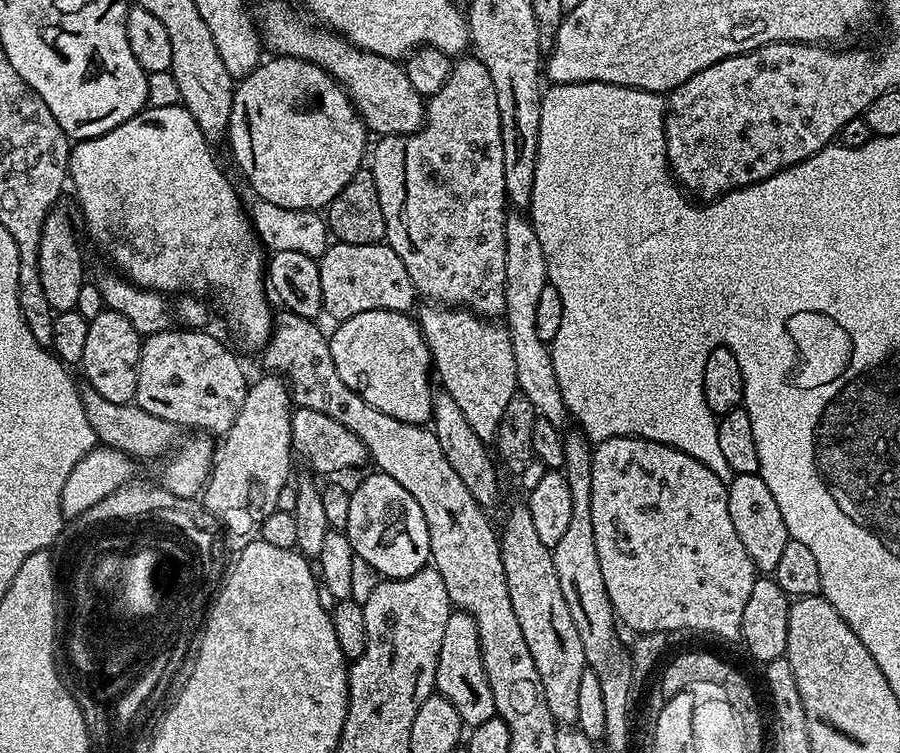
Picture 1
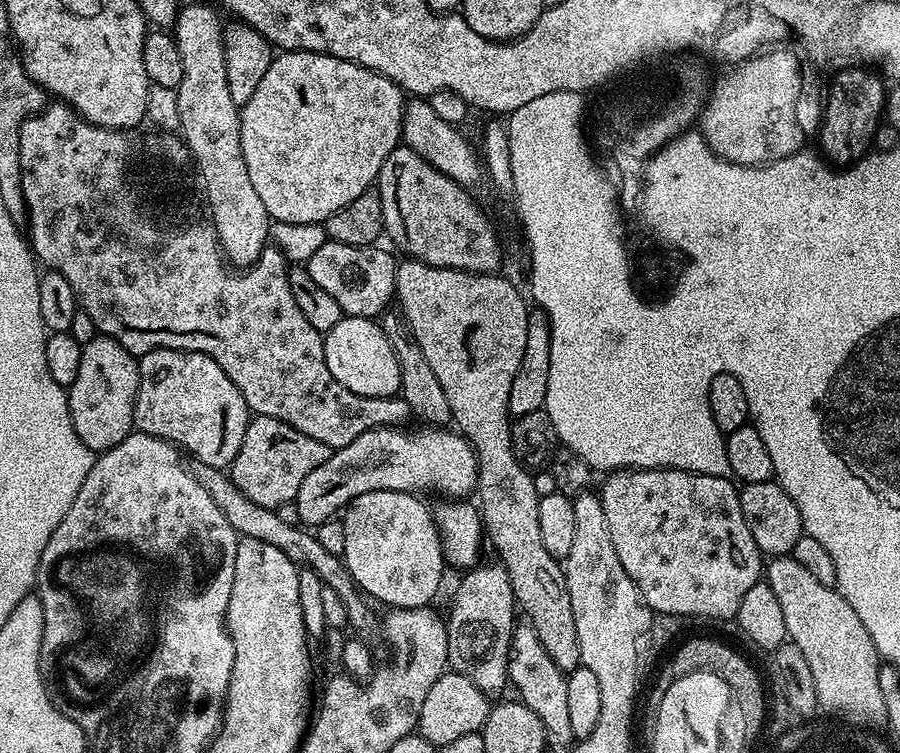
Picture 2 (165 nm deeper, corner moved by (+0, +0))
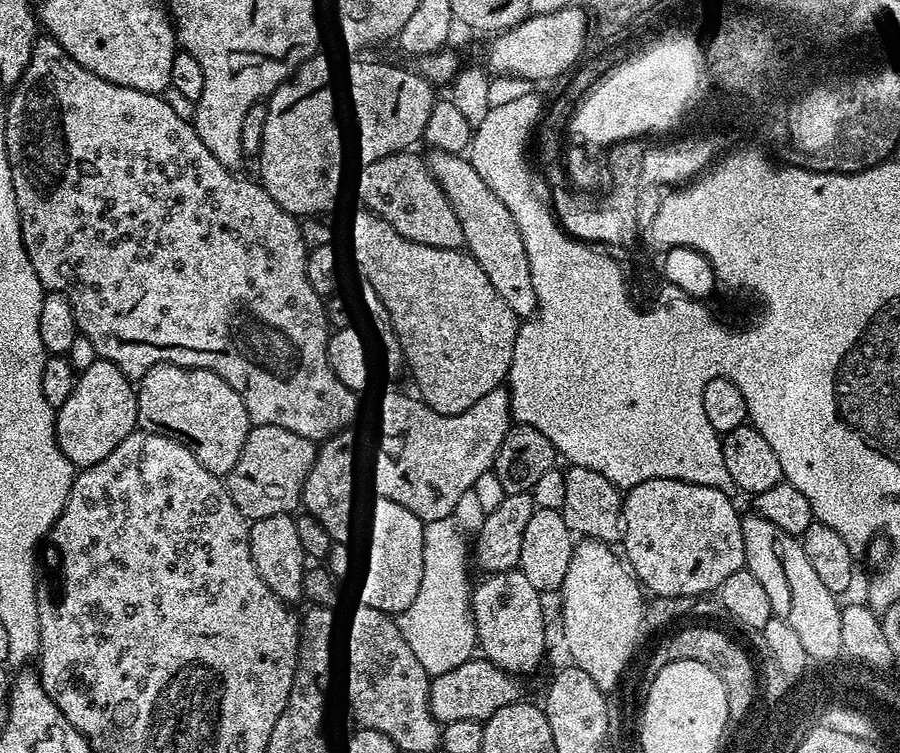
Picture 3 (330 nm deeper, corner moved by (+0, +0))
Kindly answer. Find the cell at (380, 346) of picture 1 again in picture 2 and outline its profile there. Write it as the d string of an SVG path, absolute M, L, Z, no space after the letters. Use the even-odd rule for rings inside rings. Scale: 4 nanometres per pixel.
M343 316L330 331L323 333L326 366L330 366L330 374L338 378L342 386L346 386L359 396L394 396L400 391L400 371L398 358L394 354L394 346L390 346L390 338L386 338L383 327L375 319L366 316Z

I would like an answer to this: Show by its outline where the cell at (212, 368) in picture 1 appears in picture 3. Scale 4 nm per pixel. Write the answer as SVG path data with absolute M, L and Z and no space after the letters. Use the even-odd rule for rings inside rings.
M155 364L139 377L134 395L139 431L180 441L207 472L217 478L227 476L240 453L240 441L246 431L240 396L227 382L205 368Z

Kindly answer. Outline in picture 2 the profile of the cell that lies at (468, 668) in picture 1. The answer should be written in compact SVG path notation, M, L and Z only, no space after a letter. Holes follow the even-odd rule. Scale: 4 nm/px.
M481 562L467 569L456 584L452 605L446 612L448 625L448 667L462 674L489 694L500 692L509 683L508 652L512 629L518 616L518 605L510 582L510 574L499 562Z

